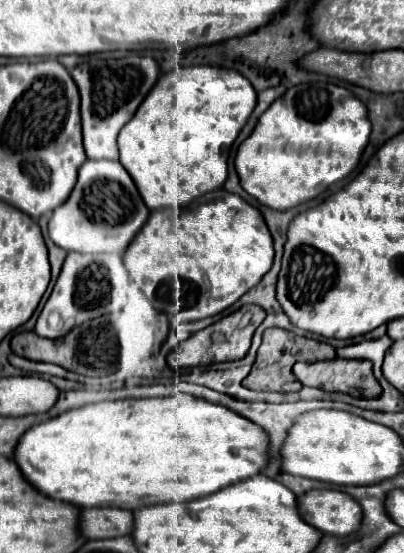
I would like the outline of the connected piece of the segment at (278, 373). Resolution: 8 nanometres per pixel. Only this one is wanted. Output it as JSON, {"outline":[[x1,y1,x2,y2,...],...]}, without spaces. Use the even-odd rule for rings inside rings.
{"outline":[[267,328,263,332,263,342,257,350,257,360,249,372,249,376,241,382,249,390,273,390,273,392,297,392,301,390,301,382,293,376,291,368,295,362,317,362,335,358,337,352,333,346,325,342,317,342,305,336,295,336,283,328]]}

